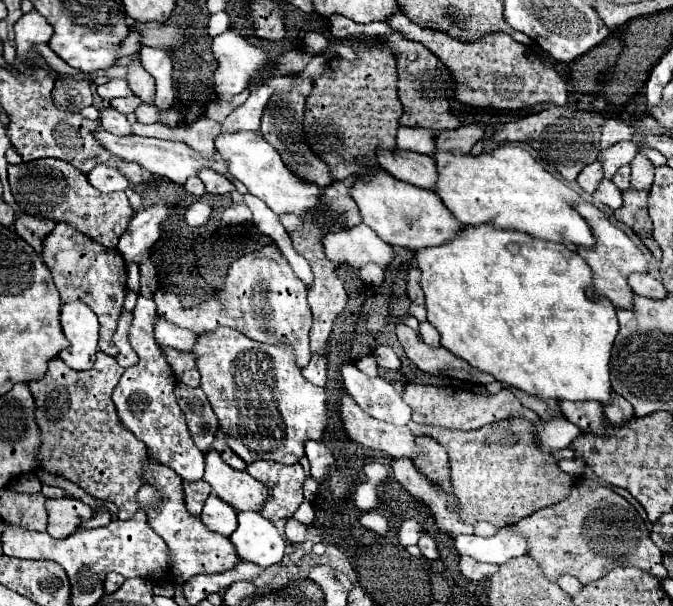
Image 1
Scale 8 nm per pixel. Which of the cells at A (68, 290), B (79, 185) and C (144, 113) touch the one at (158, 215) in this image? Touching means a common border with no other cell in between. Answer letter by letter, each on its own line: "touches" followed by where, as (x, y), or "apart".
A: touches (120, 254)
B: touches (123, 231)
C: apart

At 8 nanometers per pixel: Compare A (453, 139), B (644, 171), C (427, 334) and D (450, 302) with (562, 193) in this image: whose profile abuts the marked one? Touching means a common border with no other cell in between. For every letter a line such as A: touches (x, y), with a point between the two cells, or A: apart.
A: touches (452, 151)
B: apart
C: apart
D: touches (516, 231)

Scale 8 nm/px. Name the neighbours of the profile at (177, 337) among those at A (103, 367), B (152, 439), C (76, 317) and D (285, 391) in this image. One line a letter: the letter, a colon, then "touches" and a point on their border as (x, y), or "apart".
A: apart
B: touches (154, 336)
C: apart
D: touches (194, 342)

